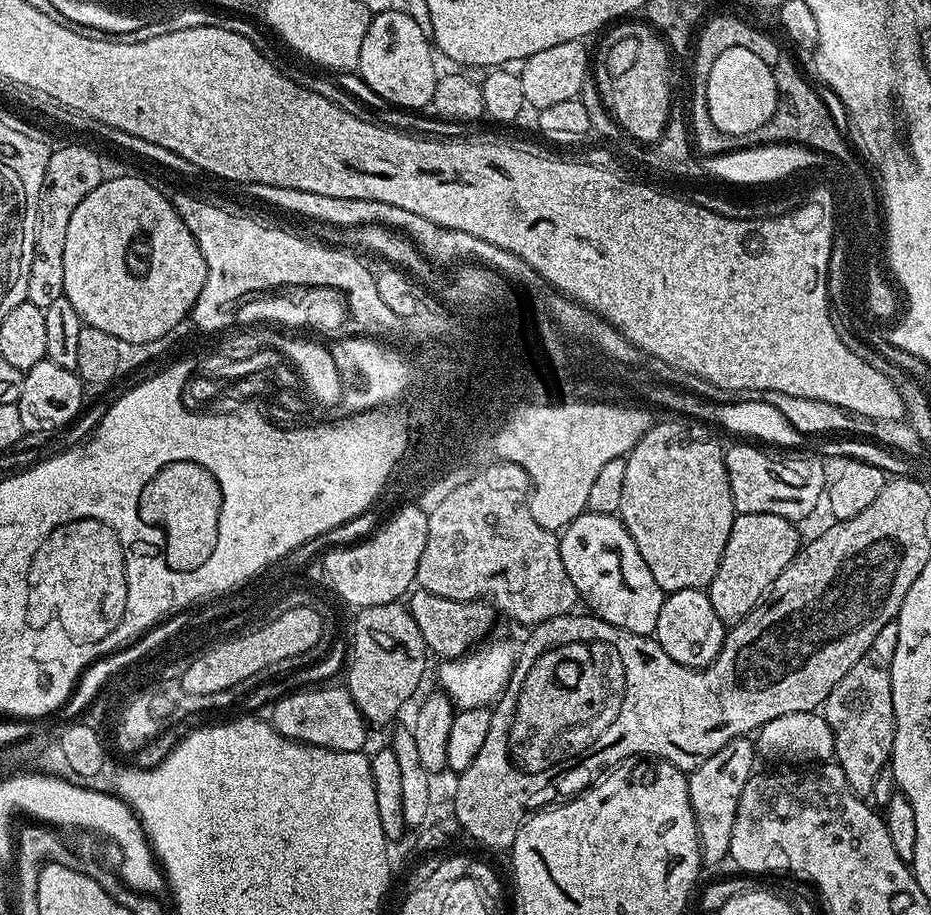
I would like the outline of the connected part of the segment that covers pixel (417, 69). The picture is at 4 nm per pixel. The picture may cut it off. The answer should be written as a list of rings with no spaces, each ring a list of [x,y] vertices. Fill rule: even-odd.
[[[393,6],[386,12],[373,15],[366,30],[366,38],[362,38],[358,71],[365,86],[374,95],[381,96],[385,105],[401,110],[424,110],[431,105],[434,98],[438,75],[435,59],[437,57],[434,55],[434,45],[430,37],[422,34],[418,22],[414,22],[408,12]]]

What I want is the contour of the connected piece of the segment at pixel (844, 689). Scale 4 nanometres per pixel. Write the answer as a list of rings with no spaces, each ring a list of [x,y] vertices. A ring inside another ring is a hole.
[[[872,658],[859,660],[830,690],[822,706],[822,715],[834,734],[834,760],[840,765],[846,782],[857,794],[871,793],[878,770],[890,763],[894,746],[894,702],[892,674],[883,663]]]

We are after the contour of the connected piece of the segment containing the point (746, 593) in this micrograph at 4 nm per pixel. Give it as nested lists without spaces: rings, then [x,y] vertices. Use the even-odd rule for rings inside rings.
[[[742,512],[737,515],[722,554],[722,562],[718,566],[718,574],[714,574],[706,589],[710,606],[714,606],[714,614],[718,614],[724,625],[742,622],[742,618],[746,618],[746,614],[750,614],[750,610],[760,604],[778,574],[790,566],[802,547],[800,532],[796,528],[799,527],[793,521],[778,514]]]

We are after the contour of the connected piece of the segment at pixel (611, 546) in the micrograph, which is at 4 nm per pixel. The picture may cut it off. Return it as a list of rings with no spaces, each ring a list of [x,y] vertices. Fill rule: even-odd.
[[[585,510],[574,522],[559,533],[562,566],[566,566],[566,574],[570,574],[570,582],[574,582],[574,590],[581,601],[589,604],[591,611],[601,620],[610,622],[630,634],[652,636],[658,626],[658,610],[662,610],[662,602],[666,595],[654,582],[654,574],[650,574],[650,566],[646,566],[642,554],[638,554],[638,546],[634,546],[634,538],[626,530],[626,526],[616,514],[598,514]]]

